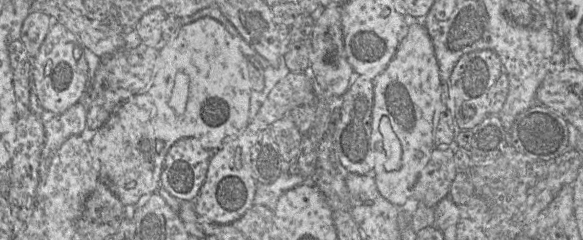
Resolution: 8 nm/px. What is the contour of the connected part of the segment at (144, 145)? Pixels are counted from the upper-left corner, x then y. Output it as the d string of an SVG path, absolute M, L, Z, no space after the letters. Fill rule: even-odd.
M203 17L191 22L190 24L182 25L178 31L167 41L165 46L159 51L156 61L156 68L148 85L142 91L121 103L107 120L107 122L92 134L92 138L90 140L90 152L95 162L95 168L98 172L99 180L107 183L125 206L140 206L143 204L142 201L147 200L149 196L156 193L161 186L161 174L164 166L164 160L168 150L176 141L182 138L195 138L199 140L201 145L207 150L220 149L222 145L226 145L224 144L225 138L236 137L247 127L249 124L251 92L252 87L249 76L249 61L241 51L236 39L220 22L211 17ZM178 72L184 72L187 74L190 81L186 108L180 115L177 115L169 105L169 100L175 82L175 76Z

